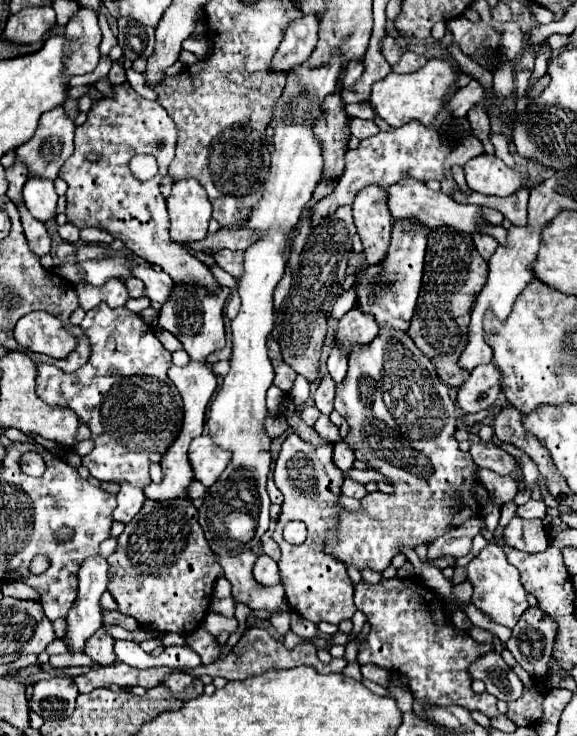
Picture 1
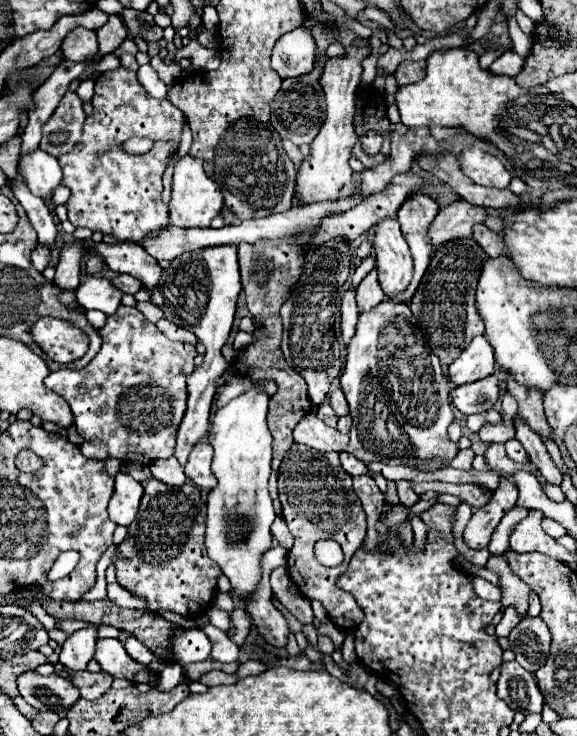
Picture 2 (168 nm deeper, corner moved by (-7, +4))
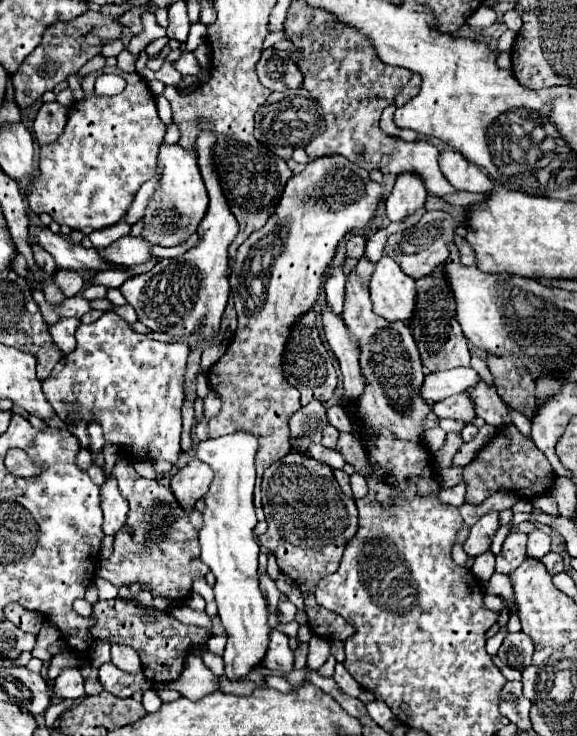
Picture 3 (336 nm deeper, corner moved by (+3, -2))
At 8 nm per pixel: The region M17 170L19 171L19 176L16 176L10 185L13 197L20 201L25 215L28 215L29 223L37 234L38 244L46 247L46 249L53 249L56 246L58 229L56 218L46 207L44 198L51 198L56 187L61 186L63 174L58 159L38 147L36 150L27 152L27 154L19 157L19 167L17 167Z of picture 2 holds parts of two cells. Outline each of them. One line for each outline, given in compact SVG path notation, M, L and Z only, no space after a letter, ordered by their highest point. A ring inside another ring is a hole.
M40 147L19 157L17 170L29 191L39 198L51 198L56 187L61 186L63 174L57 157Z
M22 175L16 176L10 187L13 197L20 201L25 215L28 215L29 223L37 234L38 244L46 249L53 249L56 246L58 229L56 218L46 207L45 200L29 191Z

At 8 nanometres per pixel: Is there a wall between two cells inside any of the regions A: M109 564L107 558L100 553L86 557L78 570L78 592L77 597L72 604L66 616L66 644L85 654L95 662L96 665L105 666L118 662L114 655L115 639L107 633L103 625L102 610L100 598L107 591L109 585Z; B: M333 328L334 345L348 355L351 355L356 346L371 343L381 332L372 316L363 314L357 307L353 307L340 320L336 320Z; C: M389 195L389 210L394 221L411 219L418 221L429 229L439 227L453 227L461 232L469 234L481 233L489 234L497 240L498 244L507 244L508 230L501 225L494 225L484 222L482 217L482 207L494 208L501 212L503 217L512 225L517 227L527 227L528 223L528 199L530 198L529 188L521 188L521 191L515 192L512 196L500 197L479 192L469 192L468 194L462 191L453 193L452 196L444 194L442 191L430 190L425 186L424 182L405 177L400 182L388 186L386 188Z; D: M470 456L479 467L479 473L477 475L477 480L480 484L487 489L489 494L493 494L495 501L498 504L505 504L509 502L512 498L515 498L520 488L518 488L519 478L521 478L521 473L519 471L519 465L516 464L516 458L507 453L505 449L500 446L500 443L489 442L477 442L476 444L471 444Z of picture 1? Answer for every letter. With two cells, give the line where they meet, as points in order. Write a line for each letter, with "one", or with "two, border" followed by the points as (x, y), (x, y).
A: two, border (103, 626), (84, 643), (83, 651)
B: one
C: two, border (451, 197), (461, 203), (474, 204), (481, 207)
D: two, border (480, 469), (485, 467), (500, 474), (509, 474), (518, 470)

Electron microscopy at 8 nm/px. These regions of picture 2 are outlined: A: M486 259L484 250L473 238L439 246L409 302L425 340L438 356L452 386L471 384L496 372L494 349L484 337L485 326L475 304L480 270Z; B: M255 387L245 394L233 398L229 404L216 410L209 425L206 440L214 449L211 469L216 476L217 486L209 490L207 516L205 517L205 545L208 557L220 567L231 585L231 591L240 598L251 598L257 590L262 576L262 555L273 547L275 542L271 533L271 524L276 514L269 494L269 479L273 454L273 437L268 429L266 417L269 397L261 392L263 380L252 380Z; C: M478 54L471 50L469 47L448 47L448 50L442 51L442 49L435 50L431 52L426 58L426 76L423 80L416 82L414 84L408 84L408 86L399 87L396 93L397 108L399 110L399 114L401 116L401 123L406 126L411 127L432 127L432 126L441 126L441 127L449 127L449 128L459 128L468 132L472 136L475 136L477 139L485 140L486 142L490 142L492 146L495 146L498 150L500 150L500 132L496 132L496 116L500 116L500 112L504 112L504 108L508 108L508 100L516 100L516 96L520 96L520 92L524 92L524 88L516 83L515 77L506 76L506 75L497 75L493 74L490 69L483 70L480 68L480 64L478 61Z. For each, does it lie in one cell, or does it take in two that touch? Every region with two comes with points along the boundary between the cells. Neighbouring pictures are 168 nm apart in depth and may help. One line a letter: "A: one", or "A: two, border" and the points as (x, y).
A: two, border (483, 335), (477, 335), (446, 368)
B: one
C: one

